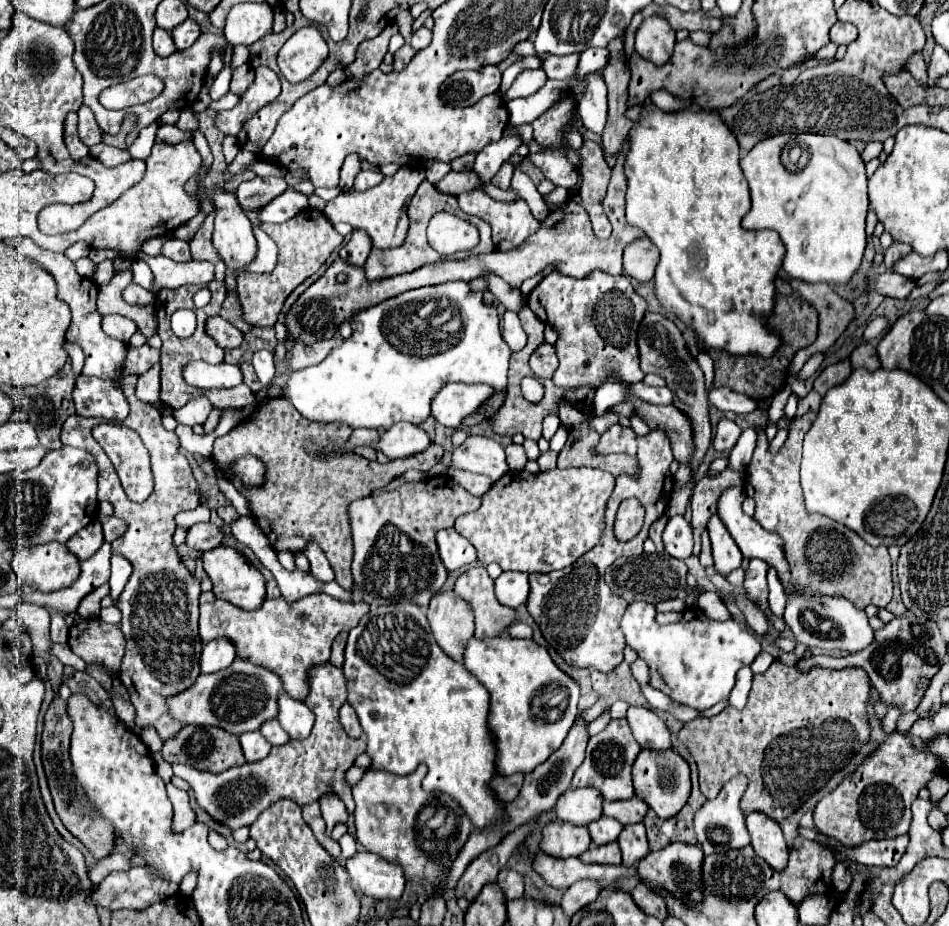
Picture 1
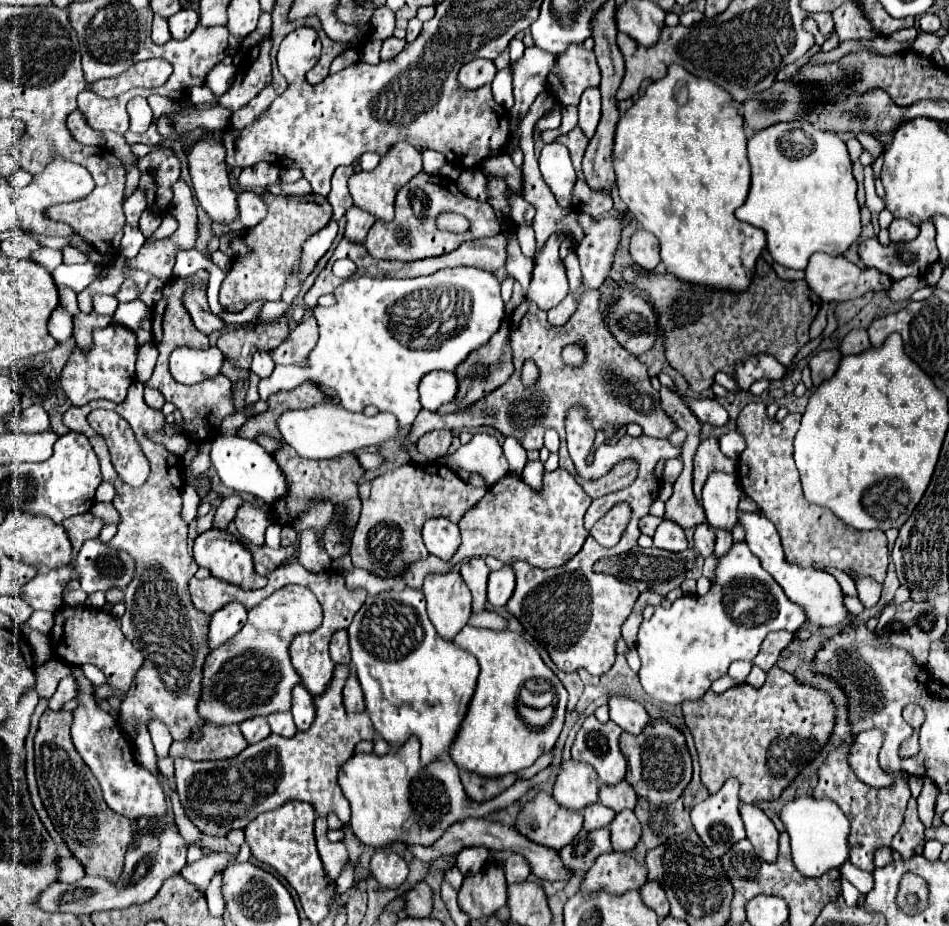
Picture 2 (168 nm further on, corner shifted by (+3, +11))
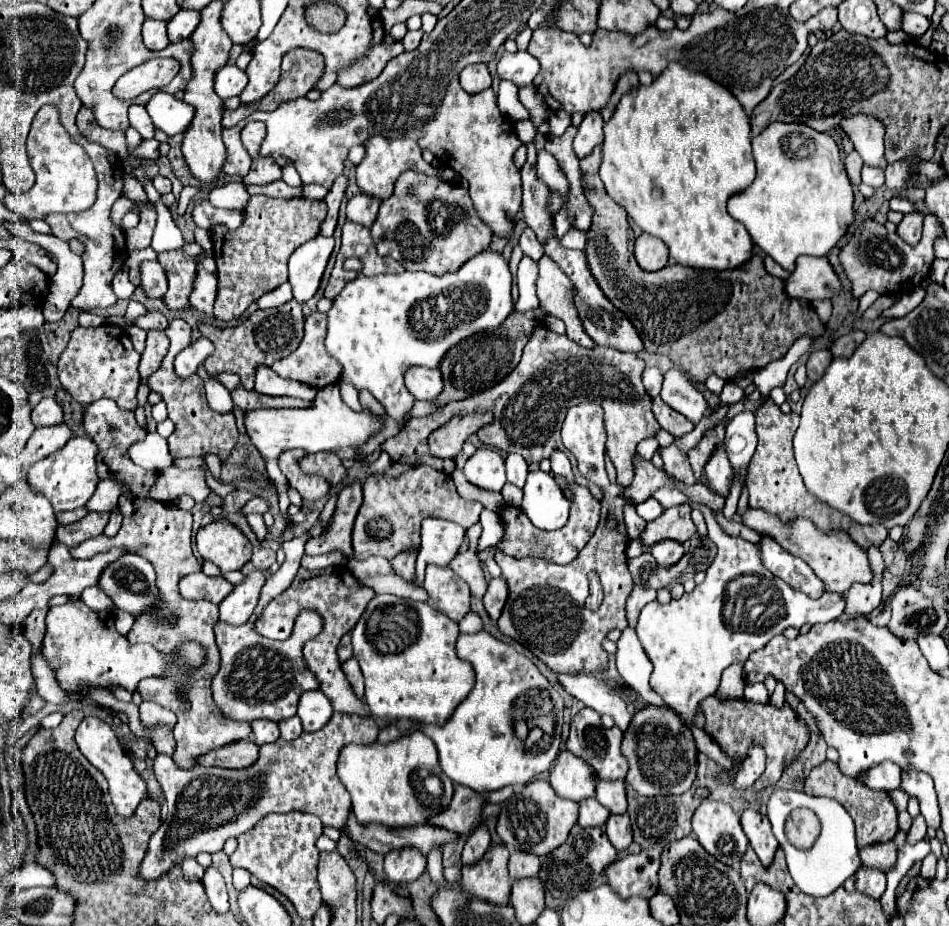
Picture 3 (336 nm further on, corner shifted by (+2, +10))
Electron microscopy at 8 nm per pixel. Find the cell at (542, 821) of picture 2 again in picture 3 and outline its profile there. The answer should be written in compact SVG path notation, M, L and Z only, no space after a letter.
M532 781L514 791L502 805L496 831L508 849L518 849L534 855L548 855L562 845L570 829L578 821L578 803L562 799L554 793L548 781Z

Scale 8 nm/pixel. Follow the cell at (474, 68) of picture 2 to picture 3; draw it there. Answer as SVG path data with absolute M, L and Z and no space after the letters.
M486 63L468 65L460 73L460 85L466 93L480 93L492 85L492 77Z

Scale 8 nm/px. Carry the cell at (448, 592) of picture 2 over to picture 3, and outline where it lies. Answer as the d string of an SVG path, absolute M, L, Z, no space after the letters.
M430 565L426 569L424 589L428 597L438 599L438 611L456 623L470 611L470 589L450 567Z

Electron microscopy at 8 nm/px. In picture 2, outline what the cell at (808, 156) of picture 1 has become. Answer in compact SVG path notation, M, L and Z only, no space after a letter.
M805 120L779 122L757 132L747 142L751 162L751 190L743 206L735 210L741 222L761 228L767 236L767 250L775 262L787 268L803 270L813 252L843 254L859 236L859 204L855 198L857 184L851 172L851 160L845 142L833 132L821 132Z

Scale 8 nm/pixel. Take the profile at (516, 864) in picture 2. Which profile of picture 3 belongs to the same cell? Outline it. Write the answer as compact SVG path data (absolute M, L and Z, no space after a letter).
M514 851L510 855L510 865L508 867L510 867L510 879L518 881L518 879L536 877L536 873L540 871L540 861L538 861L536 855Z

